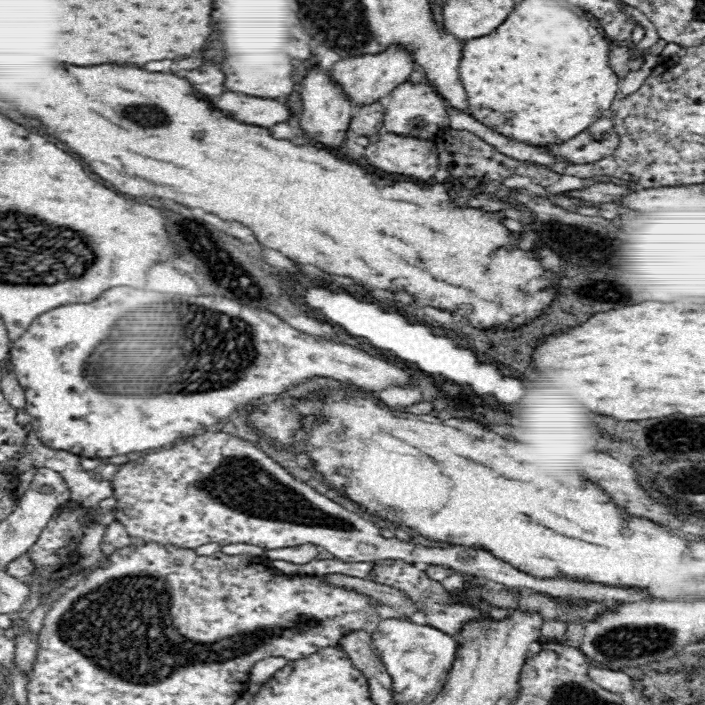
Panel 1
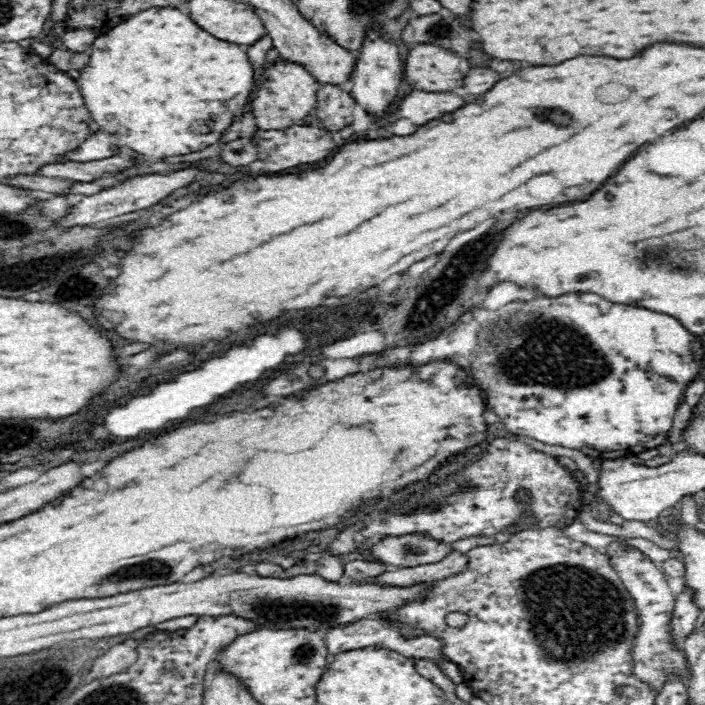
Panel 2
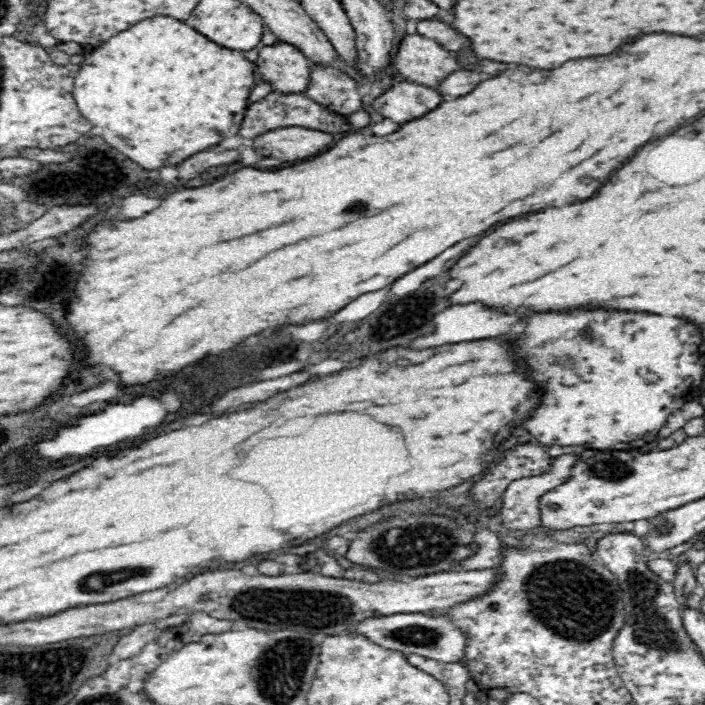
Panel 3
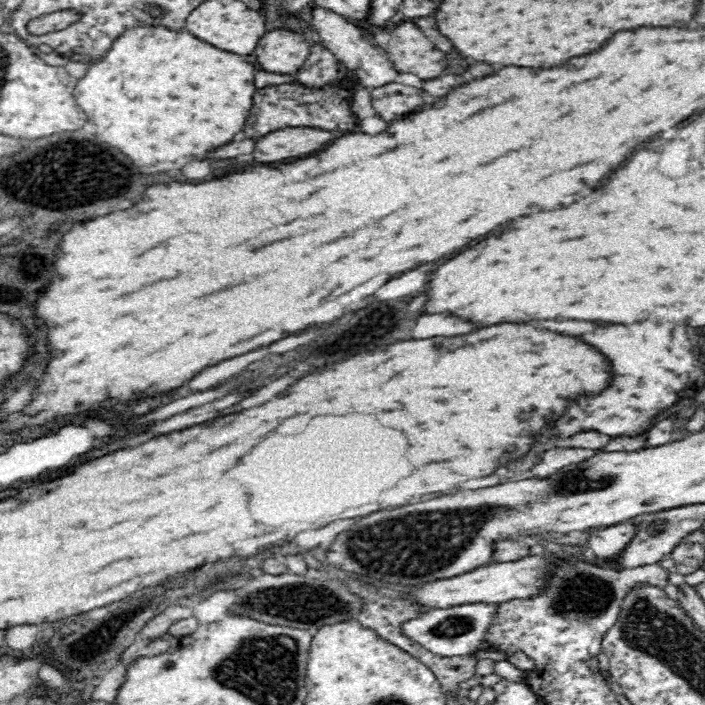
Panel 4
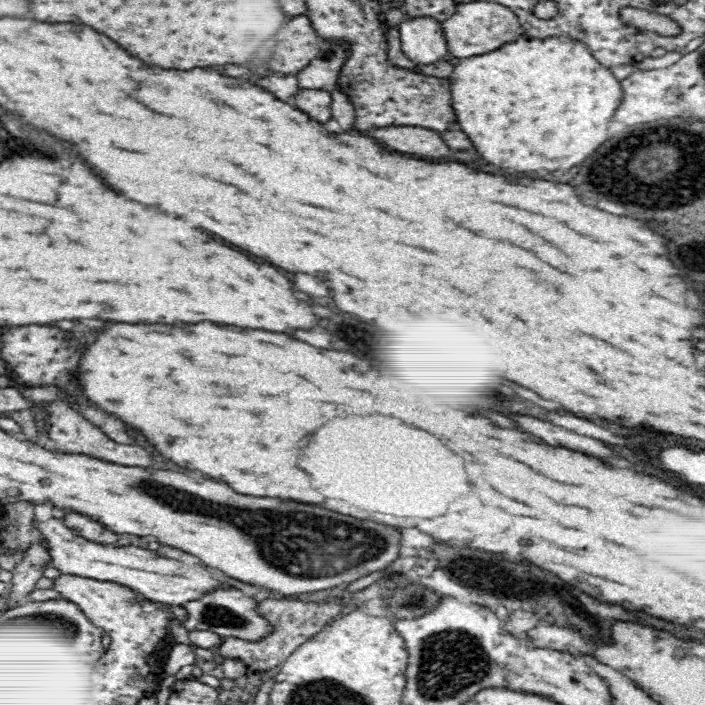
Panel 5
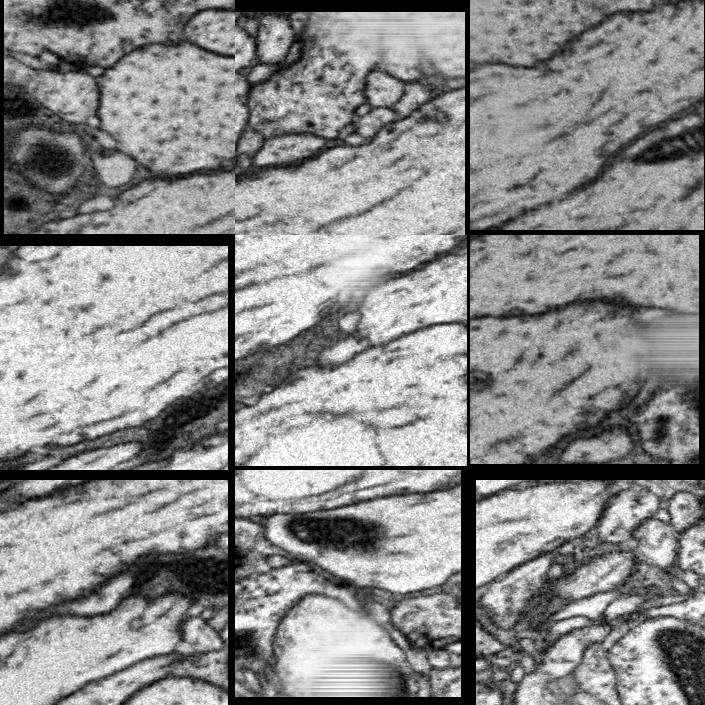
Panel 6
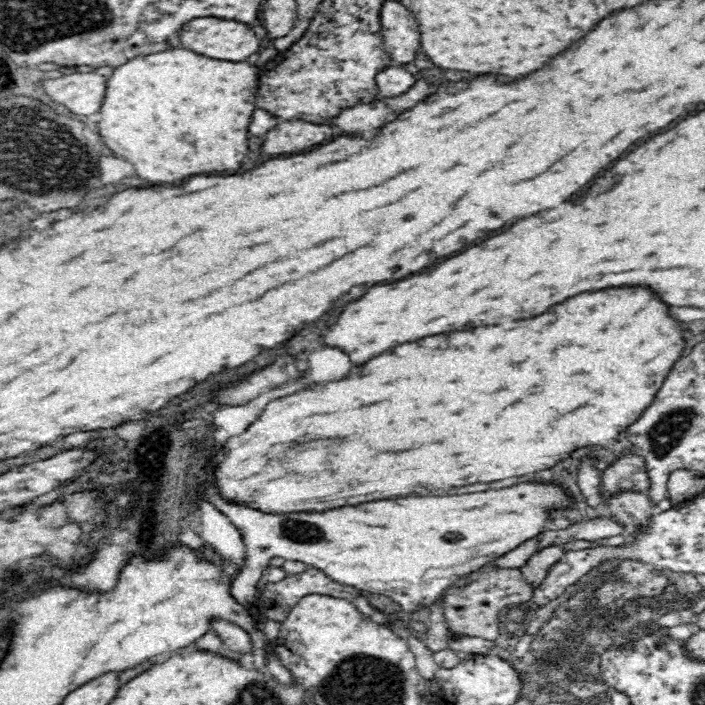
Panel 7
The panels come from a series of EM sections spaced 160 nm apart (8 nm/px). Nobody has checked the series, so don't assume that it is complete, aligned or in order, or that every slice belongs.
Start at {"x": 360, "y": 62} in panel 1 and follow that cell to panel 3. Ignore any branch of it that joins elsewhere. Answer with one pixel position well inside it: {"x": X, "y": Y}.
{"x": 290, "y": 23}

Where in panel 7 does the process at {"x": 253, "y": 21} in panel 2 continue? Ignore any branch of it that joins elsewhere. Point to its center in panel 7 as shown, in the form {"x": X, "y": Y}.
{"x": 217, "y": 39}

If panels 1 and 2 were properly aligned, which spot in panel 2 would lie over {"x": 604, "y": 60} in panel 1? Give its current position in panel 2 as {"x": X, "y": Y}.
{"x": 100, "y": 60}

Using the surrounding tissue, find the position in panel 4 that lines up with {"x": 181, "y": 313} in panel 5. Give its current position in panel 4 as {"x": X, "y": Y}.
{"x": 523, "y": 313}

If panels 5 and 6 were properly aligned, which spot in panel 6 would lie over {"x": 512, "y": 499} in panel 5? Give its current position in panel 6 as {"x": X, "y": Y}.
{"x": 184, "y": 508}

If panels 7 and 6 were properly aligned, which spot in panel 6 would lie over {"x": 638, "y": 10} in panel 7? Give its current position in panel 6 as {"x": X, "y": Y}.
{"x": 636, "y": 4}

